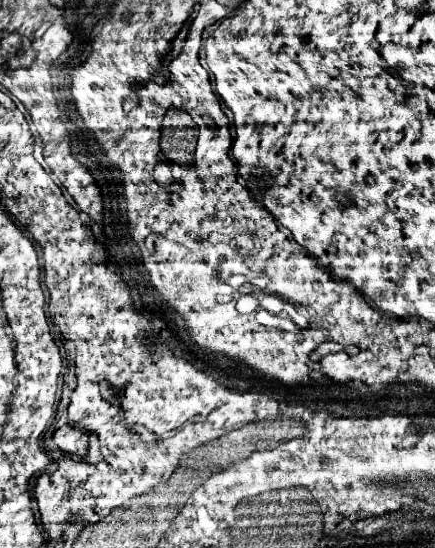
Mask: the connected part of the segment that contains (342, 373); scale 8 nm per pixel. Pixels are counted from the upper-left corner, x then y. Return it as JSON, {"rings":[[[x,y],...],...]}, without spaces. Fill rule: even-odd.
{"rings":[[[340,353],[333,356],[326,355],[323,360],[314,363],[316,363],[316,367],[321,366],[322,372],[328,375],[333,381],[347,383],[352,381],[352,377],[350,377],[350,371],[352,371],[352,361],[350,359],[352,357],[348,356],[348,354],[340,355]]]}

